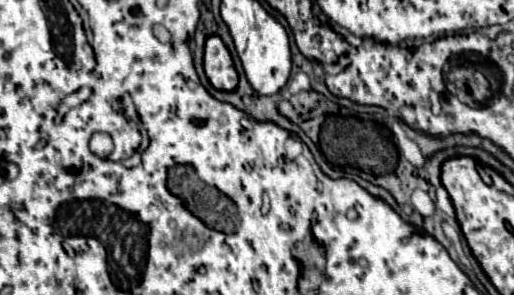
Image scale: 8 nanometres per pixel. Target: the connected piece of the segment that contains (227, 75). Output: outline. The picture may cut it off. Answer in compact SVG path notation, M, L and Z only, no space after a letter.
M210 36L206 40L206 52L204 52L204 70L210 80L210 84L216 90L232 92L238 86L238 74L232 62L232 56L220 36Z

